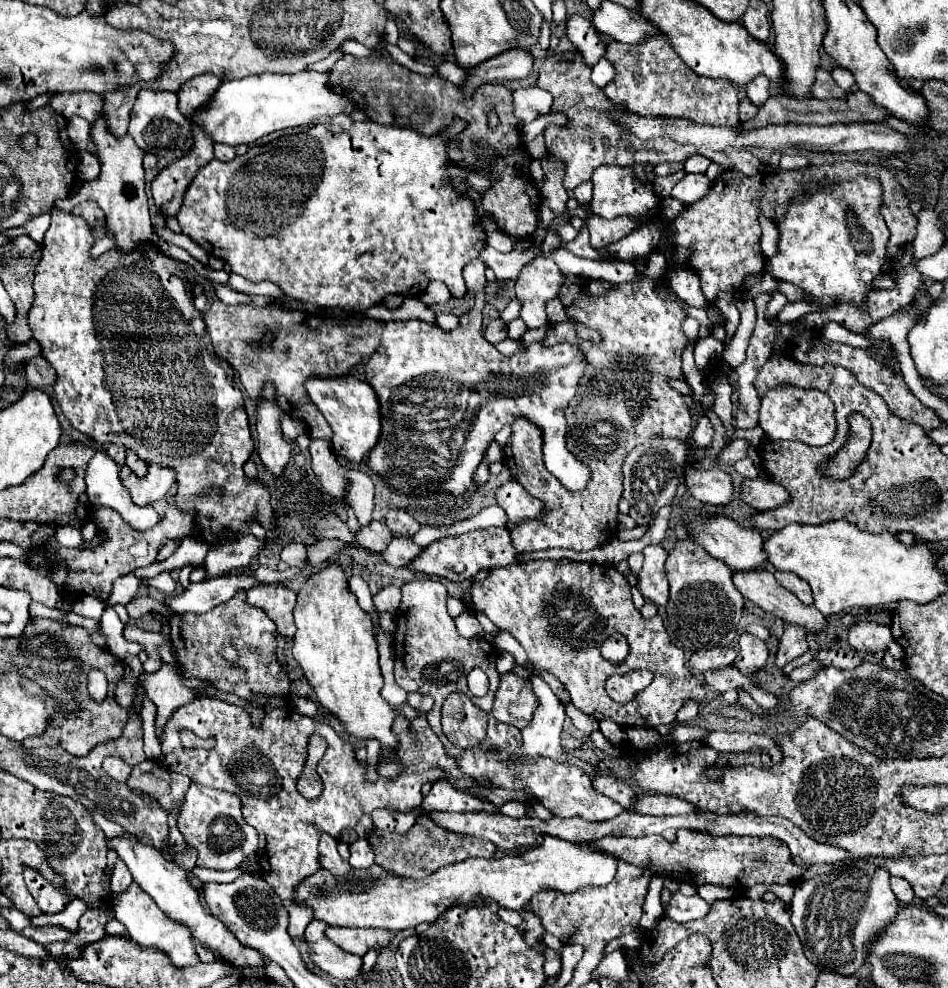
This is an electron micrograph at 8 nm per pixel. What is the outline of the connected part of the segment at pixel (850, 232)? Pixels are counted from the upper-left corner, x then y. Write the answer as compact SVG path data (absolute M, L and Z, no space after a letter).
M856 177L852 181L834 183L822 191L812 195L798 195L790 205L790 213L778 225L780 229L780 251L772 259L768 259L766 271L772 273L776 279L788 281L800 287L806 293L806 303L822 305L822 307L836 307L840 303L856 305L864 309L866 297L872 291L872 281L888 269L886 261L886 243L888 243L888 227L884 217L880 215L882 205L882 187L878 179L872 177Z

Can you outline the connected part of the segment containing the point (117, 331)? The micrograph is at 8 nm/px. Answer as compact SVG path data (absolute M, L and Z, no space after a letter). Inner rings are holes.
M52 207L50 215L52 215L52 223L50 223L50 229L46 231L46 235L44 235L44 255L40 259L40 265L36 267L34 301L32 301L32 307L28 311L28 323L30 323L34 339L42 347L42 357L58 373L54 393L56 393L56 399L58 399L60 409L66 415L66 419L78 431L92 437L100 445L110 445L110 443L126 445L128 449L134 449L138 453L138 457L144 459L146 463L158 463L162 467L174 467L178 471L176 505L178 507L196 507L196 531L194 531L192 537L202 539L208 545L224 543L226 539L222 539L222 537L238 537L242 533L248 533L248 529L244 527L244 519L248 519L250 513L258 513L258 521L266 529L270 529L276 523L276 517L272 515L272 507L270 507L270 493L266 491L266 487L260 481L248 481L244 477L244 469L242 469L244 463L250 459L252 451L254 451L254 441L252 441L248 417L246 417L246 411L244 411L242 391L234 383L232 367L214 353L214 347L212 347L210 335L206 331L206 323L202 319L202 313L194 309L192 285L190 285L188 277L184 275L184 271L178 267L176 259L172 259L168 255L162 255L162 251L158 251L158 247L154 247L154 243L138 243L130 251L112 249L112 251L106 251L104 255L94 259L90 255L90 249L94 245L94 237L92 237L90 227L86 225L86 221L80 219L80 217L70 215L68 211L60 211L56 207ZM214 487L222 487L226 491L222 495L210 493L210 501L198 497L198 493L202 493L202 491L206 493L208 489L214 489Z

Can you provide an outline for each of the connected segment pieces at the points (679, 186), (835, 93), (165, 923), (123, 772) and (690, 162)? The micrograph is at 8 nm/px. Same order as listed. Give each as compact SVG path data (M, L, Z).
M686 175L672 189L672 197L684 205L692 205L702 199L712 187L712 181L706 175Z
M822 67L816 69L816 81L810 87L810 91L816 99L840 99L846 95L846 91L842 87L838 87L836 81L832 79L832 75Z
M132 883L126 891L122 891L122 893L118 893L114 897L112 911L114 911L114 917L126 927L130 939L136 941L138 945L142 945L142 947L156 947L160 951L166 951L176 967L186 967L186 965L198 963L190 931L182 929L178 923L170 923L170 919L166 919L162 909L150 899L150 895L146 895L138 887L138 883Z
M116 757L104 759L102 767L104 767L104 771L106 771L114 781L120 781L120 783L124 783L124 781L130 777L130 771L132 771L132 767L130 767L126 761L116 759Z
M692 155L690 159L684 161L684 171L686 173L704 173L710 163L712 163L712 159L708 159L704 155Z

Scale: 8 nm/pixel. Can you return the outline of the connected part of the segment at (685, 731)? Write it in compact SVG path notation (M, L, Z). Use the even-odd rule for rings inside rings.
M678 725L670 731L670 741L674 743L686 743L686 741L706 741L710 731L702 727L690 727L690 725Z

